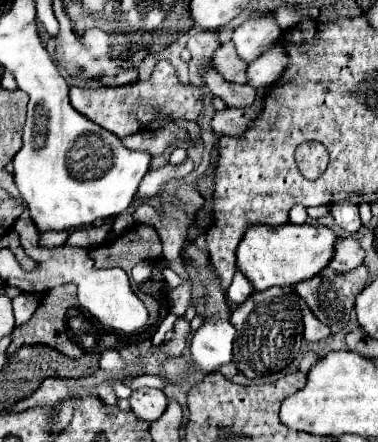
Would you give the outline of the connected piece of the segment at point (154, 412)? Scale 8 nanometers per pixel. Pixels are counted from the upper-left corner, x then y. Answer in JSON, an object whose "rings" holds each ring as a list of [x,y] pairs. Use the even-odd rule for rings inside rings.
{"rings":[[[140,388],[140,390],[136,390],[132,394],[130,406],[132,406],[132,412],[140,420],[152,424],[152,422],[156,422],[164,414],[164,410],[168,406],[168,398],[158,388]]]}

